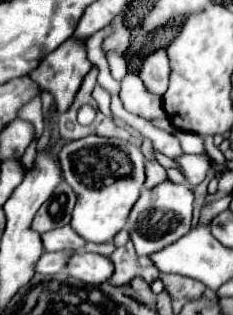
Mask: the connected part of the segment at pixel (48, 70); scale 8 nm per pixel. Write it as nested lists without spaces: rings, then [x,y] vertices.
[[[72,37],[46,55],[46,59],[42,59],[42,63],[30,73],[30,79],[46,89],[56,99],[58,113],[64,113],[90,67],[92,63],[86,57],[84,41]]]

